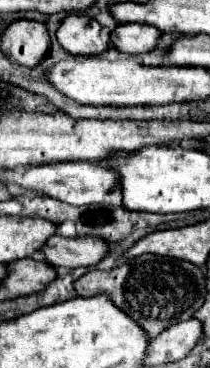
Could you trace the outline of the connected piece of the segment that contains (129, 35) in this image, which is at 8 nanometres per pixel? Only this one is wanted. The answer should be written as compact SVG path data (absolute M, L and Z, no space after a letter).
M124 23L112 31L112 45L130 55L150 53L158 45L160 35L162 31L156 27L144 23Z

